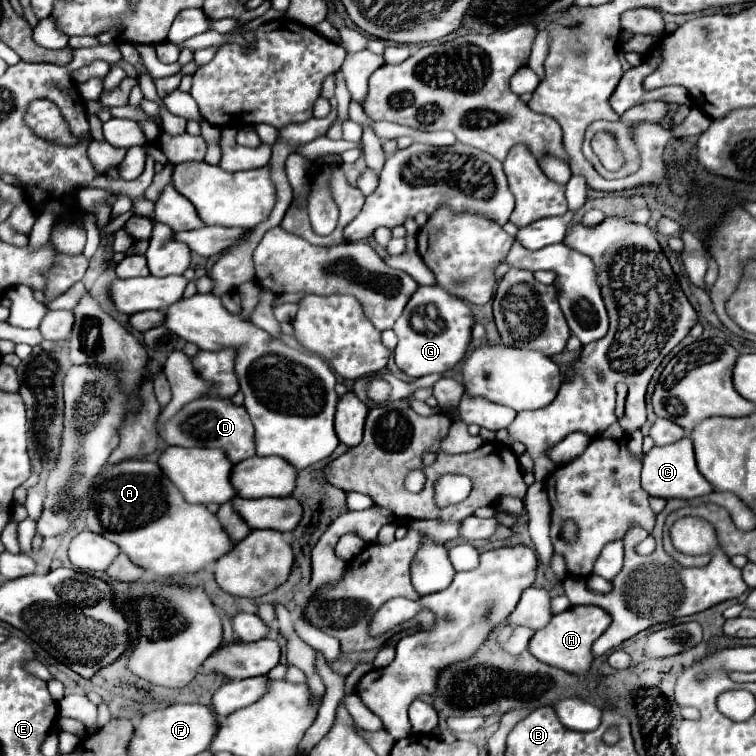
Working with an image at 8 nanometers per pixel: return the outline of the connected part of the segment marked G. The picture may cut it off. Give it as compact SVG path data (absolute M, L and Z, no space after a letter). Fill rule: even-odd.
M420 286L394 324L398 336L398 346L394 350L396 366L412 378L452 370L468 352L472 326L474 316L466 302L448 294L440 286Z

